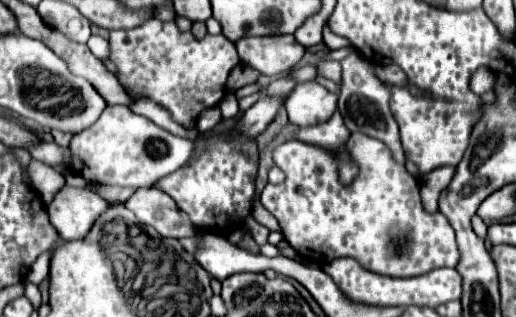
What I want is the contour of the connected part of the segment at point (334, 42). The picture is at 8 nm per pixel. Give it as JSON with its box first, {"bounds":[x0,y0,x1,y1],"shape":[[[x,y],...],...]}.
{"bounds":[323,24,349,50],"shape":[[[325,24],[323,28],[323,42],[329,46],[329,50],[337,50],[337,48],[343,48],[343,46],[349,46],[349,42],[337,34],[333,34],[329,30],[329,24]]]}

